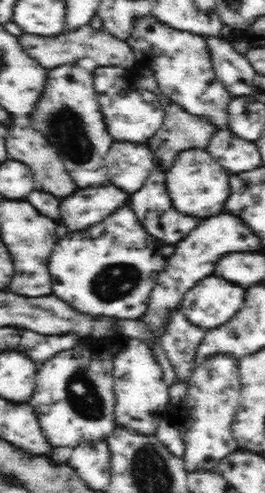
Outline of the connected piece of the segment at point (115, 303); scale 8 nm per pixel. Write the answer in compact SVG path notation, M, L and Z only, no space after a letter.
M125 207L89 228L77 232L68 231L63 238L57 239L53 254L47 262L53 284L52 295L59 296L73 308L96 317L141 319L149 308L150 296L158 282L157 276L163 272L167 264L167 259L161 254L164 245L159 240L151 238L139 224L137 216Z

